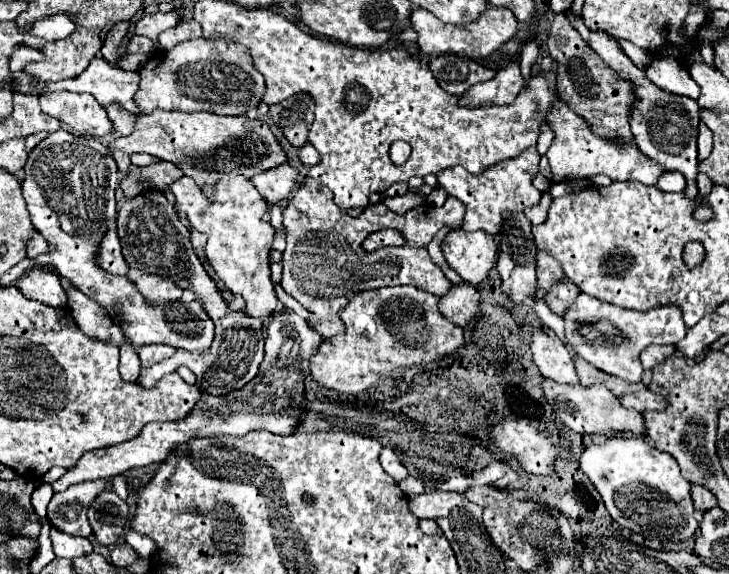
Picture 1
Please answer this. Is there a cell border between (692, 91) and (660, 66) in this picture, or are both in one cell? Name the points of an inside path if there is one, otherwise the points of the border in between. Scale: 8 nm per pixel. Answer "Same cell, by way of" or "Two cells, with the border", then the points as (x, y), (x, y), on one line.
Same cell, by way of (676, 82)

